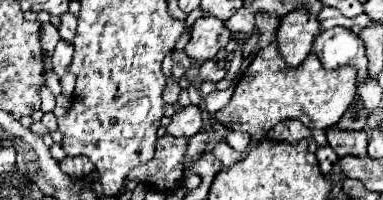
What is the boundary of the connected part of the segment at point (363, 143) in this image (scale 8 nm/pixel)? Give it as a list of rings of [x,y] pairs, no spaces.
[[[327,128],[327,140],[339,158],[347,154],[367,156],[367,134],[363,130],[347,132],[347,130],[337,130],[337,128]]]

